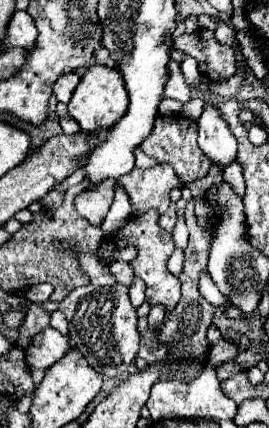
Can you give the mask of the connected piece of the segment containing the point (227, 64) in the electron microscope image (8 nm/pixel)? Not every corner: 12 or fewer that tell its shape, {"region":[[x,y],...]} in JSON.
{"region":[[211,30],[175,38],[211,82],[235,74],[235,50]]}

